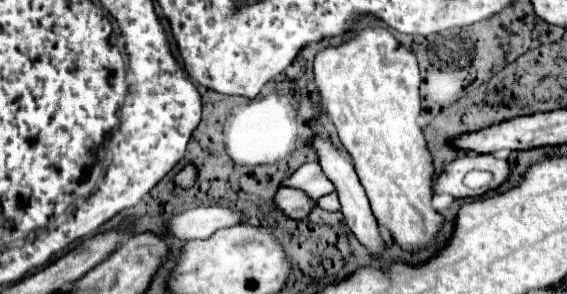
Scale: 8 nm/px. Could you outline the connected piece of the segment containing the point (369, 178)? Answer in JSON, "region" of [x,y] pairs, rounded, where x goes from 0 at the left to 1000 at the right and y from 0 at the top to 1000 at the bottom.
{"region":[[[638,95],[628,102],[607,150],[578,156],[554,190],[554,279],[568,347],[575,347],[578,401],[589,415],[600,483],[624,551],[667,762],[681,769],[713,850],[748,844],[776,782],[780,735],[758,694],[765,667],[765,571],[737,429],[741,252],[734,190],[727,170],[713,163],[684,95]]]}

